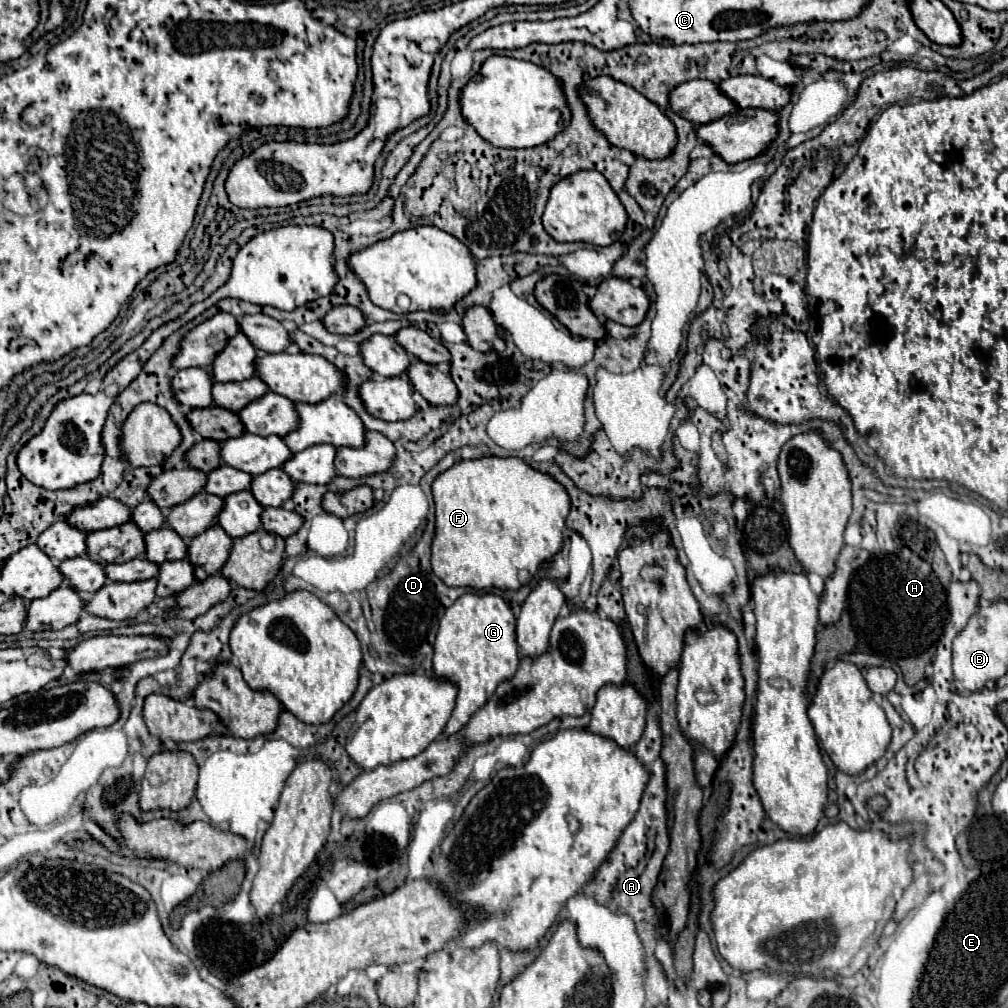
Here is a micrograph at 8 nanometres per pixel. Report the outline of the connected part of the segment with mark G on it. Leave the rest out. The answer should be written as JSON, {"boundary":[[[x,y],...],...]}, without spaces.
{"boundary":[[[464,594],[452,604],[444,618],[440,620],[440,630],[434,642],[434,676],[446,682],[452,682],[458,686],[458,696],[456,696],[456,708],[444,728],[444,738],[456,736],[472,718],[476,710],[480,710],[496,692],[496,686],[504,680],[510,680],[514,672],[518,670],[520,656],[518,656],[518,646],[516,646],[516,616],[510,608],[508,602],[504,602],[496,594]]]}

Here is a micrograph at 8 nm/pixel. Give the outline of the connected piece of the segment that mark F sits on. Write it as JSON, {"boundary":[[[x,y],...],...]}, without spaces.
{"boundary":[[[480,458],[460,460],[442,472],[434,484],[436,502],[436,536],[432,542],[432,570],[446,586],[462,586],[474,590],[500,588],[518,590],[538,572],[548,558],[556,556],[564,546],[564,522],[570,508],[570,496],[548,474],[542,474],[518,458]]]}

